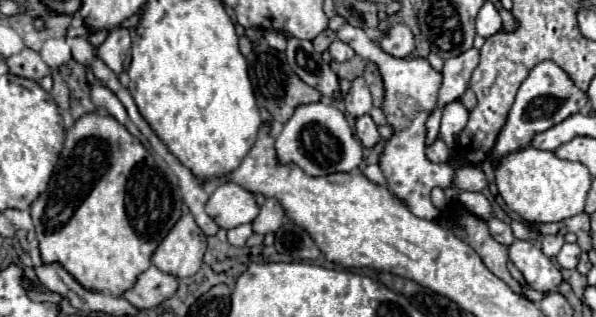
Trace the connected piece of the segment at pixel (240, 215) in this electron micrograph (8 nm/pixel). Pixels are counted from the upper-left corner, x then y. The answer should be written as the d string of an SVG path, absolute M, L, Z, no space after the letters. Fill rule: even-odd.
M222 182L220 186L216 186L206 202L206 214L226 230L240 224L250 224L258 216L258 212L260 208L254 194L234 182Z

